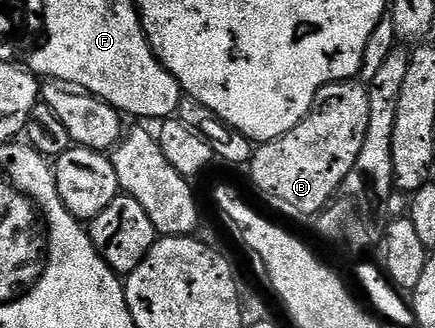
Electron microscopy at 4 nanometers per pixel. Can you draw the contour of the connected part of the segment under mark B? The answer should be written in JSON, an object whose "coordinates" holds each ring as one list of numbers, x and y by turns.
{"coordinates":[[357,79,339,80,336,84,324,86,318,91,318,99,312,111,292,130,288,130,288,134,259,143,255,147,254,157,248,165,250,180,255,190,270,203,271,213,279,212,294,220,302,220,305,216,314,218,335,199,349,172,356,166,356,158,363,149,368,131,369,90,365,83,358,83]]}

